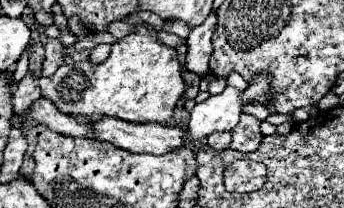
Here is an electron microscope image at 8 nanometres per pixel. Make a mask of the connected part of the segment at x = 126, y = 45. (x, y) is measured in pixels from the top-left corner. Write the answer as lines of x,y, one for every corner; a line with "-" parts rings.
136,25
132,35
114,43
106,63
66,63
52,77
40,77
38,83
42,97
50,99
60,113
80,117
86,125
102,117
116,117
130,123
168,123
178,99
186,91
176,49
160,45
156,31
146,25

